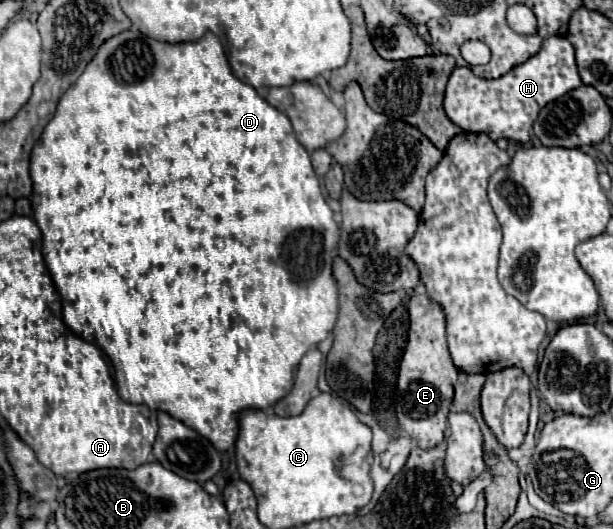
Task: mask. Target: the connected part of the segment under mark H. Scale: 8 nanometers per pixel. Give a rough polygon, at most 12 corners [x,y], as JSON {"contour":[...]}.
{"contour":[[567,38],[497,80],[453,68],[443,108],[465,132],[529,142],[581,86]]}

